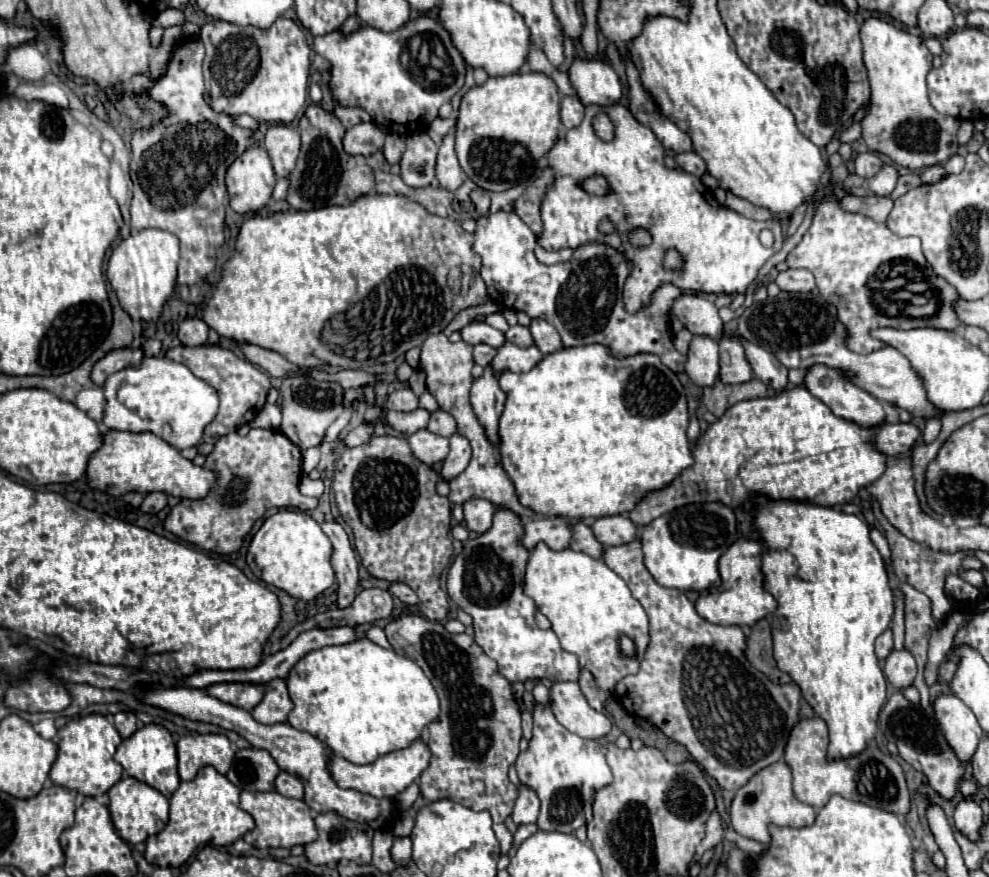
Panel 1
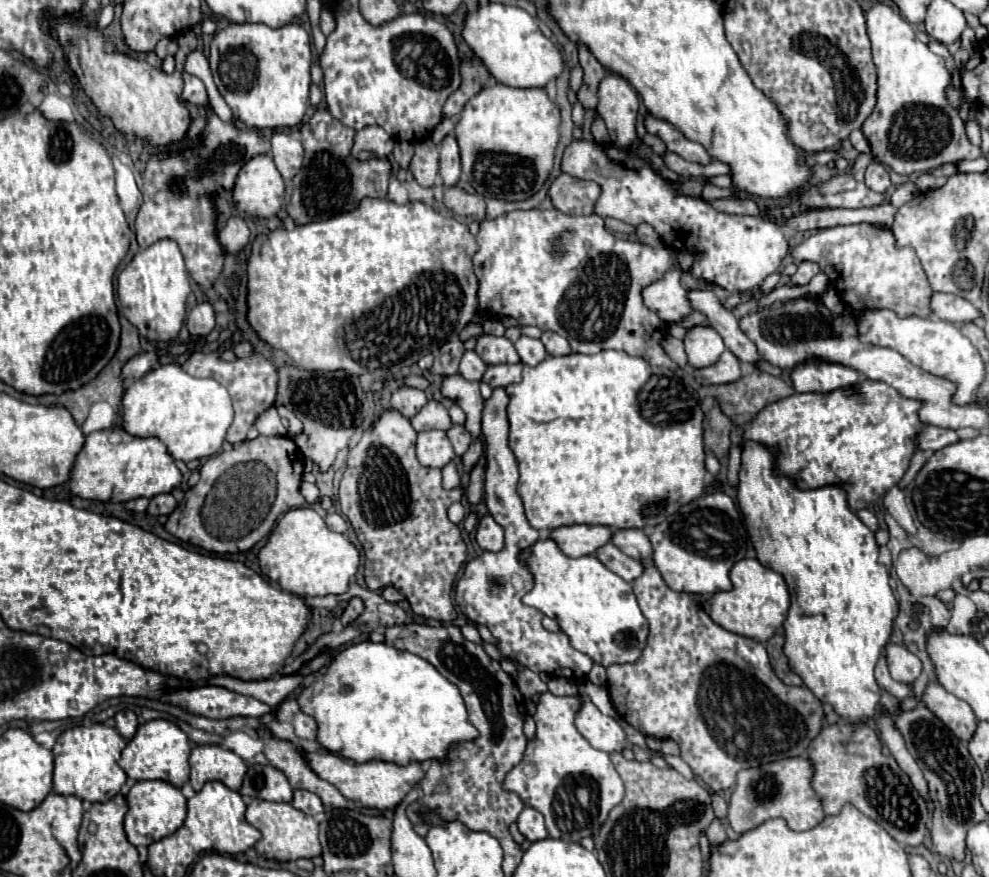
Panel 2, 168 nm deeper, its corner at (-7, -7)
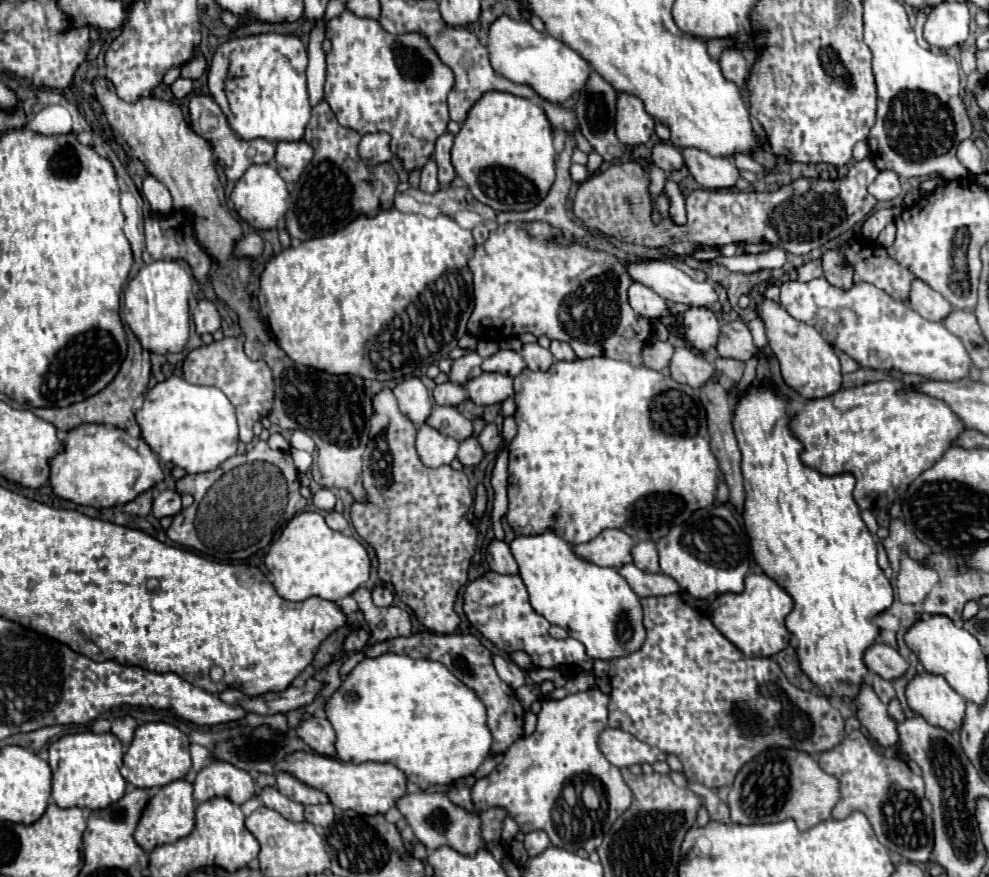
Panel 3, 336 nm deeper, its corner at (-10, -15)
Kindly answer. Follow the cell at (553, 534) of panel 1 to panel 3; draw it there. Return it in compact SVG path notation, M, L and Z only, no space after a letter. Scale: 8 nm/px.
M606 529L596 539L576 545L574 553L590 563L616 569L616 567L632 561L632 555L630 555L632 545L634 545L634 539L630 535L626 535L624 531Z

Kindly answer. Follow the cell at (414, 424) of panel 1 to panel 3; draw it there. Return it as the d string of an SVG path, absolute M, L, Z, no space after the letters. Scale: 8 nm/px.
M436 405L426 421L430 427L438 429L442 435L448 435L456 441L464 441L472 435L472 421L462 417L456 407L440 407Z

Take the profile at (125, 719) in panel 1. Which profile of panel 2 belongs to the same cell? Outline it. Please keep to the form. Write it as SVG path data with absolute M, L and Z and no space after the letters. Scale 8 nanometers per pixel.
M119 711L119 713L115 715L115 723L117 723L117 731L119 731L121 737L127 739L127 741L135 735L135 731L137 731L137 727L139 727L137 715L135 715L133 711Z

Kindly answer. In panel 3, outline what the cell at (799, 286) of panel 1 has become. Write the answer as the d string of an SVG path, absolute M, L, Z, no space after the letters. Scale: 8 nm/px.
M812 259L808 263L804 263L802 267L798 267L798 281L812 281L822 277L822 263L820 259Z

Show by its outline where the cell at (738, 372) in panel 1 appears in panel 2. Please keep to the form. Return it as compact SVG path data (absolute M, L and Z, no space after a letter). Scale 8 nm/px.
M725 351L713 367L703 367L701 371L693 369L693 379L701 385L721 385L721 383L731 383L741 377L741 367L739 359L731 353Z

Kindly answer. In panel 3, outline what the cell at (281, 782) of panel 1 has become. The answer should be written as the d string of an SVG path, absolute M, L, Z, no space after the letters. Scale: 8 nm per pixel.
M330 803L326 805L306 805L304 807L304 819L310 821L312 825L330 825L334 819L334 807Z

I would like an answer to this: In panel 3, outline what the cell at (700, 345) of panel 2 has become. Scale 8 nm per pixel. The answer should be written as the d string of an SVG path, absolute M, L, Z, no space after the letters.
M692 307L684 315L684 329L688 347L706 355L714 351L720 341L720 323L706 307Z

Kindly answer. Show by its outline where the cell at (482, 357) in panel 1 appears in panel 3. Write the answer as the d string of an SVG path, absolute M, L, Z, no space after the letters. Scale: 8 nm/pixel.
M474 351L456 359L452 365L452 371L450 371L450 381L452 383L468 383L470 379L478 377L482 373L480 363L482 363L482 357Z

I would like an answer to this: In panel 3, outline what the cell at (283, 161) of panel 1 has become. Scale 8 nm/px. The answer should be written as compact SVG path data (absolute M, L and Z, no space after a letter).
M280 141L276 145L276 167L286 183L298 181L312 159L312 147L304 141Z

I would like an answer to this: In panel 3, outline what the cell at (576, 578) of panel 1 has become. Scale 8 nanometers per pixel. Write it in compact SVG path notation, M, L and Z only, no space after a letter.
M544 531L542 535L534 535L534 537L520 535L510 543L510 549L520 567L520 577L524 573L524 585L528 589L532 609L542 617L546 617L552 625L560 625L562 629L566 629L570 637L574 637L586 647L588 657L612 661L618 657L626 657L642 647L646 639L646 629L642 625L642 607L638 595L628 587L626 579L620 577L616 569L598 567L590 561L580 559L572 551L572 545L560 539L554 531Z

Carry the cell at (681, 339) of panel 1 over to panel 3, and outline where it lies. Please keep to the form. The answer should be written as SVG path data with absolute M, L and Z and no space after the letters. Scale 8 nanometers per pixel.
M650 341L644 351L644 363L650 367L650 369L668 369L670 365L670 359L674 355L674 345L668 343L668 341Z

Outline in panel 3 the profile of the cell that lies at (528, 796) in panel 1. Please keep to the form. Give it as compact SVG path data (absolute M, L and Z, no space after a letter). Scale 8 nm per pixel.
M530 831L530 833L526 833L524 847L526 847L530 857L540 855L544 849L548 849L548 845L550 845L550 839L548 839L548 835L544 831Z

